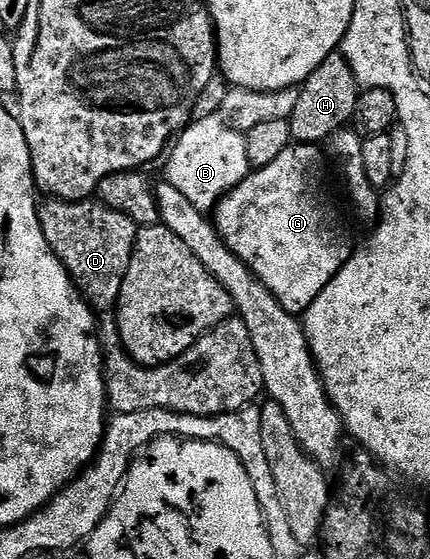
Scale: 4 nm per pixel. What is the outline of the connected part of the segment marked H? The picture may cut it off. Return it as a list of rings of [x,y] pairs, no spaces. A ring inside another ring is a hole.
[[[338,52],[327,56],[315,72],[300,87],[299,101],[295,104],[295,112],[289,117],[289,127],[294,143],[321,144],[332,139],[339,130],[346,129],[355,116],[355,104],[363,89],[362,83],[355,80],[355,72],[351,72],[351,64],[344,54]]]

